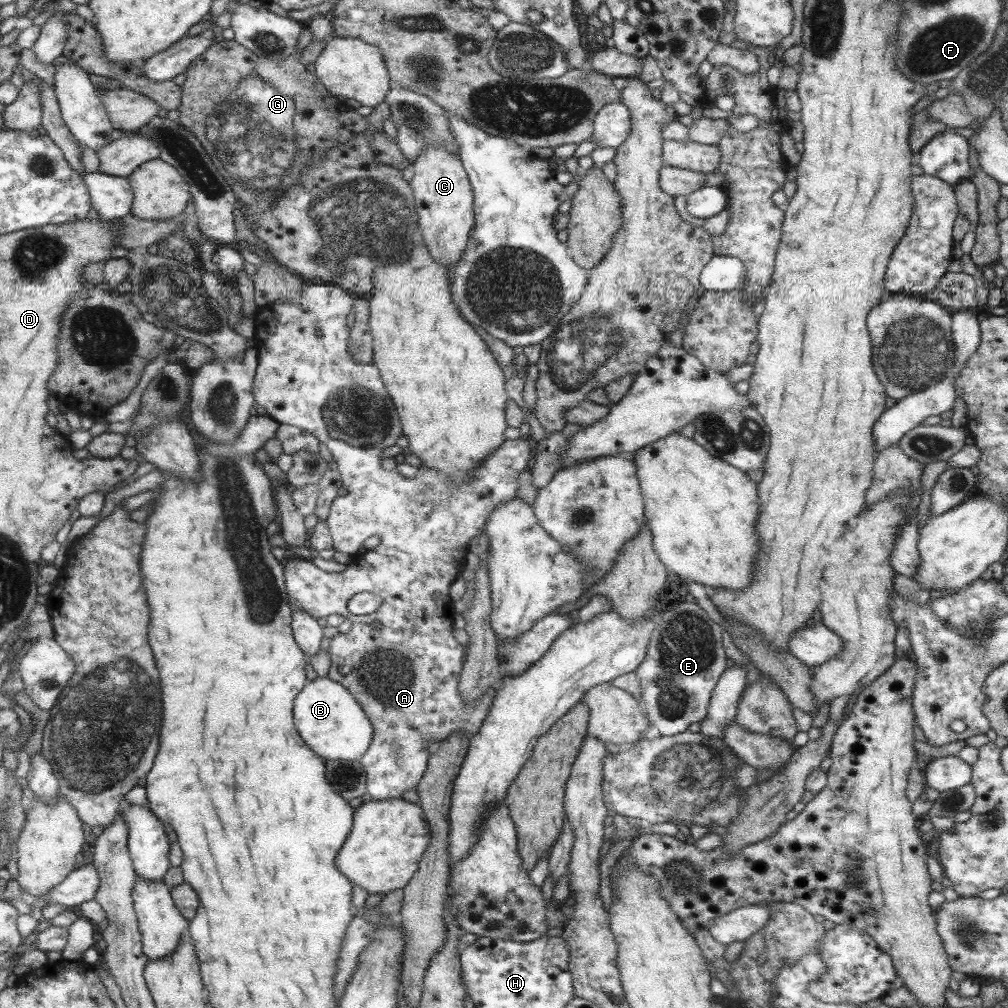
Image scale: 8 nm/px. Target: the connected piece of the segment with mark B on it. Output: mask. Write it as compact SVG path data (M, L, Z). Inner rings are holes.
M328 677L306 683L293 702L293 722L301 740L324 760L358 760L371 747L372 723L343 685Z

